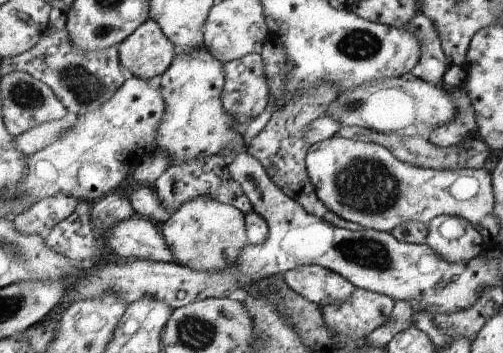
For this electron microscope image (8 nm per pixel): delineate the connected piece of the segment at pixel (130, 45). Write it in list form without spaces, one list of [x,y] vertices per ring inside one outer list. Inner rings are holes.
[[[152,18],[118,48],[126,73],[144,79],[164,75],[178,55],[171,39]]]

